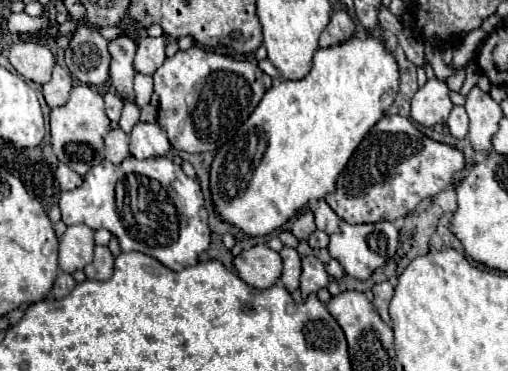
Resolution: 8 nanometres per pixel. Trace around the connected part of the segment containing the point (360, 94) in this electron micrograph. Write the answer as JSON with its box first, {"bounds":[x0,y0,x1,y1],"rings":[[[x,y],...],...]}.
{"bounds":[210,35,398,237],"rings":[[[352,35],[342,43],[318,49],[310,73],[298,81],[276,81],[234,139],[216,153],[210,171],[210,191],[216,211],[224,221],[256,237],[268,235],[284,225],[308,201],[324,199],[324,195],[336,189],[336,177],[354,149],[392,105],[398,85],[398,61],[380,37],[368,35],[366,39],[358,39]]]}

